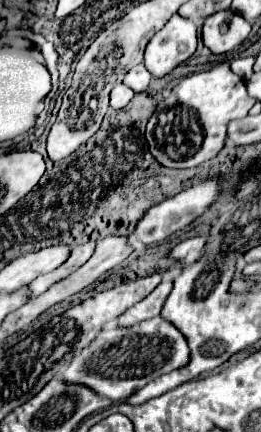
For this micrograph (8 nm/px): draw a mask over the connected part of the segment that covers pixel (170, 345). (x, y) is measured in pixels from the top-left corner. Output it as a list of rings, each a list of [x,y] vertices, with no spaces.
[[[155,316],[129,328],[103,328],[97,338],[85,350],[81,350],[81,354],[75,356],[71,364],[61,372],[61,380],[69,386],[81,384],[99,396],[111,398],[113,402],[121,402],[135,390],[143,388],[147,382],[173,370],[179,370],[187,362],[189,346],[185,336],[171,322],[161,316]]]

